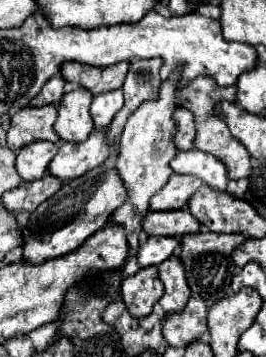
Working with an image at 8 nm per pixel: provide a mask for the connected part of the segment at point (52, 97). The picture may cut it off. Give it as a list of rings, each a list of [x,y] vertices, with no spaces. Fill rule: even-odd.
[[[53,77],[51,81],[45,83],[45,87],[39,91],[39,95],[31,99],[29,105],[33,105],[33,107],[41,107],[41,105],[47,105],[47,103],[57,105],[59,99],[65,95],[65,83],[67,81],[63,77]]]

